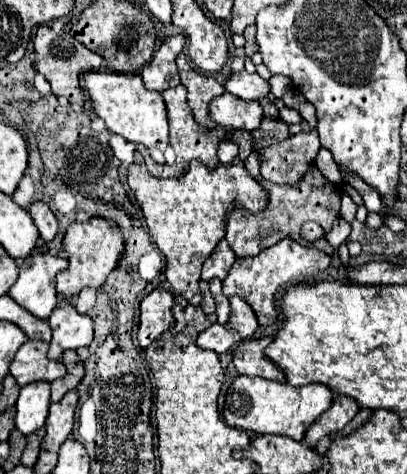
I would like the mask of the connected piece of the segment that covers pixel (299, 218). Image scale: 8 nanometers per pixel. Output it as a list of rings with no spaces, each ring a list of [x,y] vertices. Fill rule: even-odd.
[[[250,154],[244,162],[244,168],[268,192],[268,204],[264,206],[262,212],[256,212],[256,214],[246,214],[246,210],[242,206],[236,206],[232,210],[232,214],[228,218],[226,240],[238,258],[256,256],[260,250],[274,246],[276,242],[280,242],[286,236],[304,244],[304,240],[300,236],[300,228],[308,220],[318,222],[322,226],[324,234],[330,232],[332,222],[340,214],[340,188],[336,184],[328,182],[316,166],[310,166],[310,170],[304,174],[304,178],[292,186],[278,186],[278,184],[264,180],[260,176],[260,156],[258,154],[256,156]]]

